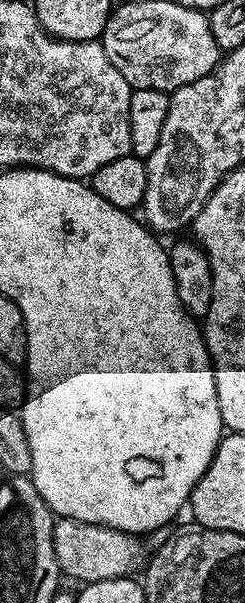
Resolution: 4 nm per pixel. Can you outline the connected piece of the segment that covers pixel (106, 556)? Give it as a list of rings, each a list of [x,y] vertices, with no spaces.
[[[68,517],[58,518],[53,527],[53,551],[57,555],[62,576],[72,577],[78,583],[90,583],[92,581],[104,581],[105,579],[117,579],[118,577],[131,577],[134,569],[144,562],[143,545],[134,533],[123,533],[120,529],[110,529],[104,525],[93,523],[81,523],[77,519]]]

